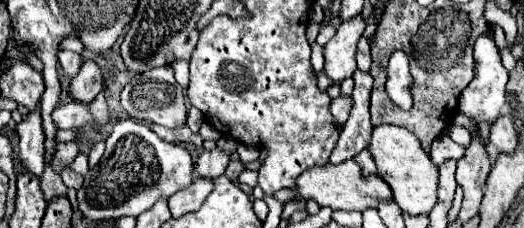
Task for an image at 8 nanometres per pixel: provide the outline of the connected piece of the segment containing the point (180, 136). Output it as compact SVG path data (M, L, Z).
M150 124L150 130L156 132L166 142L190 142L194 146L200 146L202 144L202 138L198 134L192 134L188 126L176 128L176 130L168 130L168 128L162 128L158 124Z

